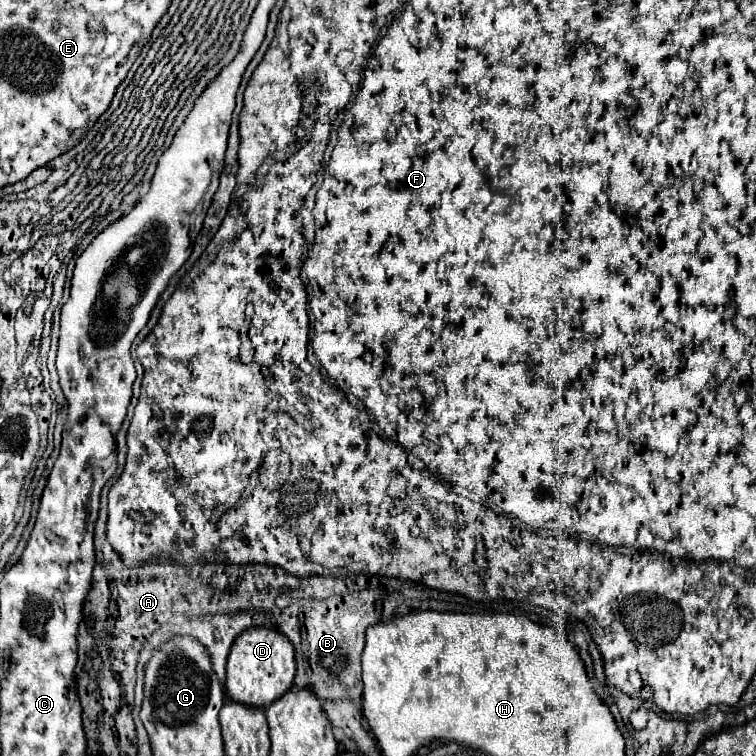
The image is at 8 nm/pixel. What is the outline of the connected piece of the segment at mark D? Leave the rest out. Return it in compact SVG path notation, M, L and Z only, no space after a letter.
M256 626L240 634L240 638L236 638L236 646L230 650L226 664L226 696L234 702L242 702L244 706L270 706L292 688L294 672L296 662L292 644L278 630Z

